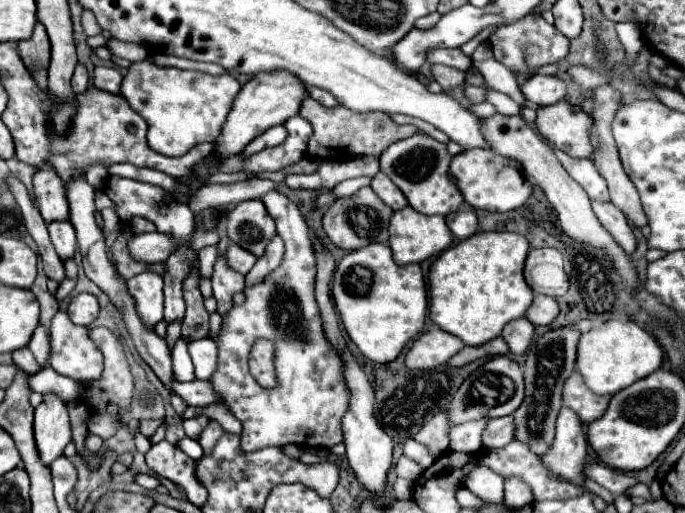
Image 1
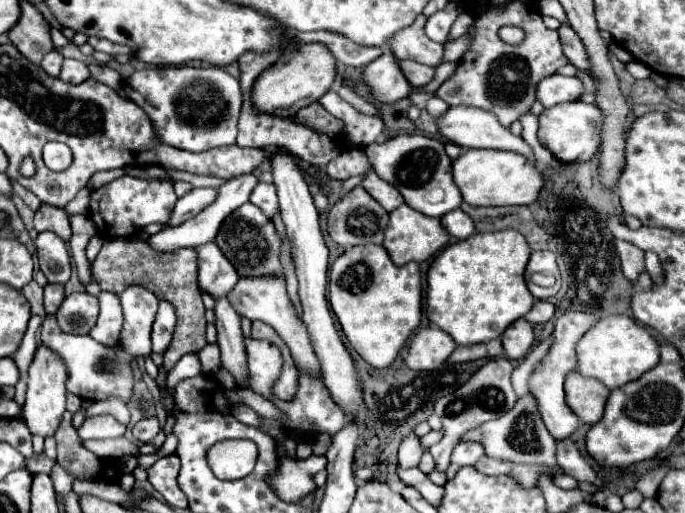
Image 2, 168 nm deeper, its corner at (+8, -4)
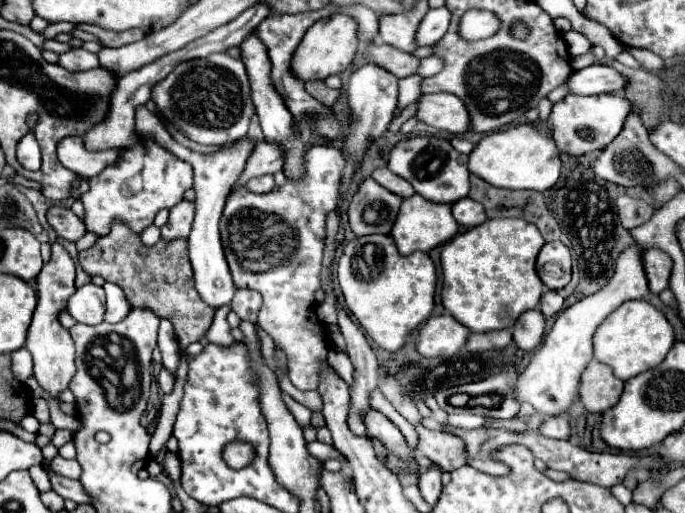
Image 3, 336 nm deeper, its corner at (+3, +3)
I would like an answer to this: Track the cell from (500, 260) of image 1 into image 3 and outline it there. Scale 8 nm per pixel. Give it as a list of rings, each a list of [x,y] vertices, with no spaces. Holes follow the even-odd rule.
[[[488,219],[482,225],[456,235],[452,241],[444,245],[440,255],[444,273],[442,287],[444,307],[474,333],[512,327],[524,311],[534,309],[538,305],[544,293],[544,283],[536,273],[536,255],[544,243],[546,241],[540,235],[538,227],[524,219]]]

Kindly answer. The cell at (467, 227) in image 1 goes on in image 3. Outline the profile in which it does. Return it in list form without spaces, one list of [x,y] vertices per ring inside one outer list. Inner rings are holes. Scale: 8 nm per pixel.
[[[464,197],[456,203],[452,203],[452,213],[454,213],[454,219],[464,227],[476,227],[486,221],[486,213],[484,213],[482,203],[478,203],[470,197]]]

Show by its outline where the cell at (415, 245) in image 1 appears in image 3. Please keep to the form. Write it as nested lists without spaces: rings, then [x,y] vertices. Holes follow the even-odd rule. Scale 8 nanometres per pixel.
[[[412,195],[410,199],[402,201],[400,213],[396,217],[396,223],[392,227],[392,237],[396,241],[396,247],[402,255],[410,255],[414,251],[430,251],[436,245],[442,245],[450,241],[458,233],[458,223],[452,217],[450,205],[446,203],[432,203],[426,201],[422,195]]]

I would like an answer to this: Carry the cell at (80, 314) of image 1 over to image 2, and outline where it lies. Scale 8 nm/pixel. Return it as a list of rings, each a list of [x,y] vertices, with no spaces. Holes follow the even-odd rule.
[[[71,294],[63,300],[57,310],[57,322],[63,332],[71,334],[89,334],[95,326],[99,314],[99,300],[95,296]]]

